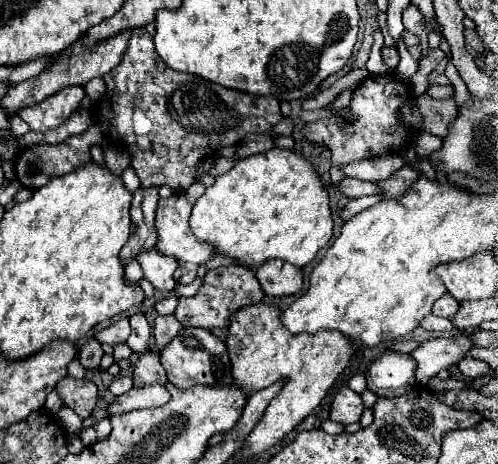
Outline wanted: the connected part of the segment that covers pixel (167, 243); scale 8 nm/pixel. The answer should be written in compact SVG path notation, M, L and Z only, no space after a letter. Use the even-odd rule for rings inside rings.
M184 190L174 192L170 198L162 198L156 208L156 230L158 252L176 258L178 262L204 264L212 256L212 248L194 238L188 218L192 204Z

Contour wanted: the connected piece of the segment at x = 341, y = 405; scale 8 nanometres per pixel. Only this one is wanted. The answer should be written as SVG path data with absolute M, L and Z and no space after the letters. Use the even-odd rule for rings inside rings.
M342 386L338 394L334 396L334 402L330 408L330 420L346 426L346 424L358 422L362 412L364 412L364 404L362 404L360 394L348 386Z

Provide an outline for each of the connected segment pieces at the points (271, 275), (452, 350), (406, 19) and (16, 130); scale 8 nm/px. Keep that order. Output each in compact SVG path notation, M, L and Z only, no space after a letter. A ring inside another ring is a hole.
M268 260L256 270L256 278L266 296L292 296L298 294L302 288L302 272L300 268L282 262L282 260Z
M454 336L454 338L436 338L424 342L420 348L412 352L414 360L418 362L416 368L416 382L426 384L428 378L436 376L440 370L446 370L458 364L462 358L468 356L474 342L470 336Z
M410 4L404 12L402 12L402 22L404 22L404 28L408 30L408 32L412 32L412 34L416 34L418 38L420 38L420 44L422 44L422 56L426 56L429 45L428 45L428 30L426 30L426 22L424 22L424 16L422 16L422 12L414 6L414 4Z
M10 116L10 134L14 136L14 138L20 138L22 134L26 134L30 128L28 128L28 124L20 118L20 116Z

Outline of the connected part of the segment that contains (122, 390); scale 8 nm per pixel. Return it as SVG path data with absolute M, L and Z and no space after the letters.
M120 374L120 376L116 376L116 378L112 380L112 384L110 384L110 394L120 396L120 394L126 394L130 388L132 388L132 376Z

